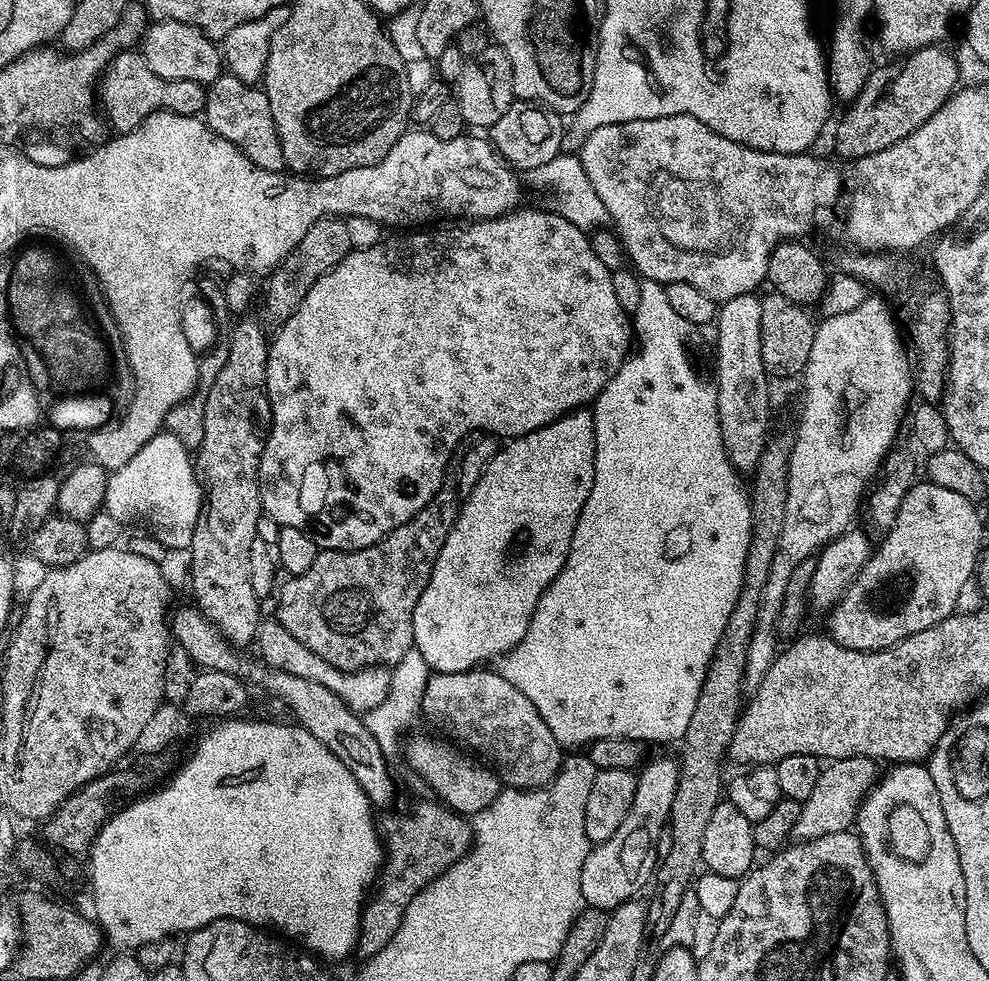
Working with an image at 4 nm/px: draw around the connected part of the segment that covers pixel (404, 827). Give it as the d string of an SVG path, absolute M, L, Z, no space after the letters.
M432 800L414 805L409 812L392 812L381 820L379 817L378 831L384 846L384 863L378 883L364 905L358 941L361 957L378 954L378 950L382 950L386 942L390 942L390 938L400 929L406 906L410 906L412 899L469 850L469 821L461 813Z

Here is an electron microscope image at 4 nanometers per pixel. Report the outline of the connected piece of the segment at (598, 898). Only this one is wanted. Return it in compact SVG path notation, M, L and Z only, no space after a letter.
M675 755L656 756L651 760L652 757L639 769L634 790L634 802L630 802L630 810L626 814L626 818L622 818L622 826L618 826L618 830L614 830L614 834L610 834L610 838L606 838L606 842L595 845L589 851L586 862L582 862L582 898L589 908L605 910L616 908L623 900L639 897L640 891L644 887L647 889L653 879L658 867L656 843L658 838L665 833L670 806L674 802L674 790L678 790L680 761Z

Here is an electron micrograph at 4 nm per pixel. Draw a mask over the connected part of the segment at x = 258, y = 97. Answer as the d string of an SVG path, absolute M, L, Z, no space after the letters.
M222 74L213 84L207 85L206 91L208 97L204 103L202 119L208 128L242 150L242 154L246 154L254 166L262 166L262 170L271 172L285 171L282 146L274 130L274 114L270 114L270 102L263 87Z

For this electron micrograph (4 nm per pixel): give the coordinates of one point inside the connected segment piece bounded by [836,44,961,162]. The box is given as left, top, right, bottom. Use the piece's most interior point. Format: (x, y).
(897, 98)

